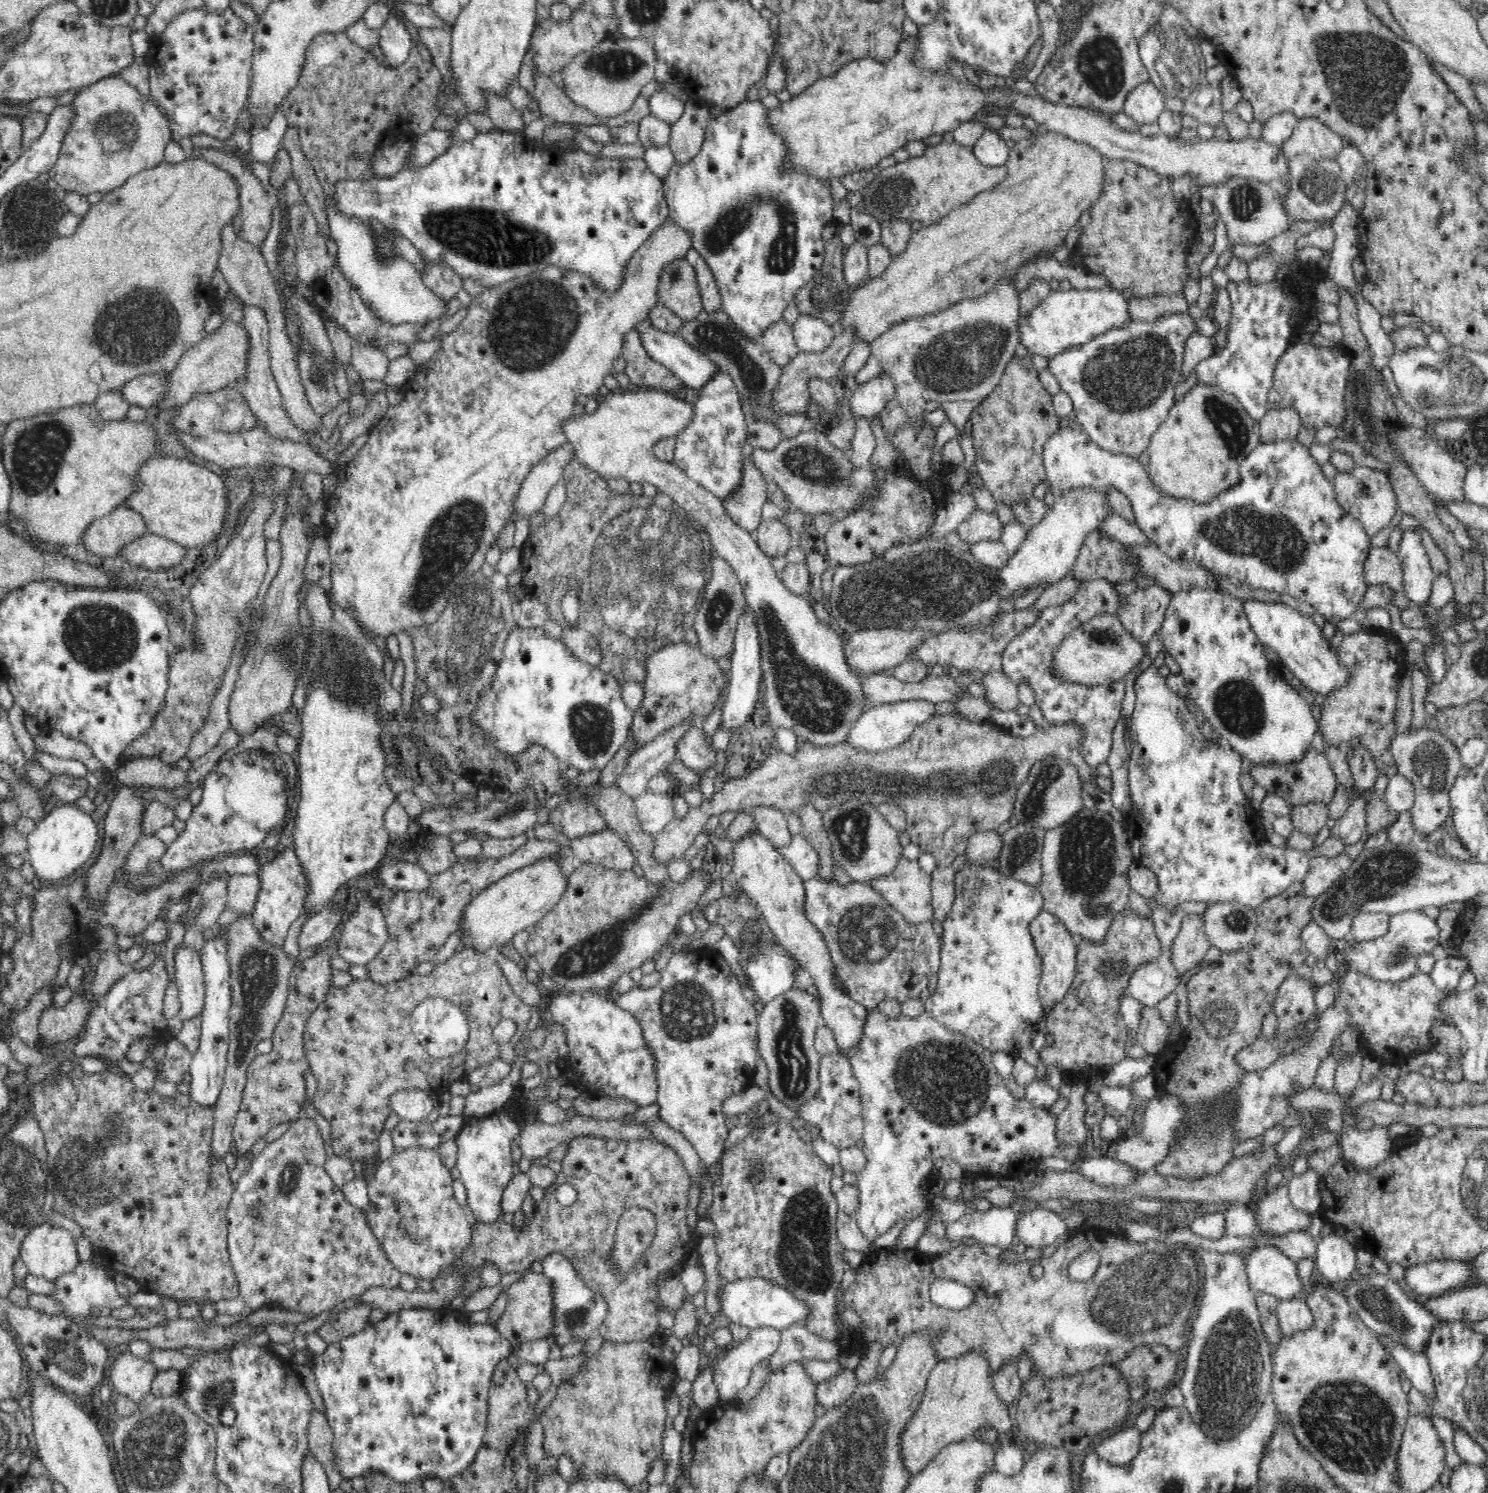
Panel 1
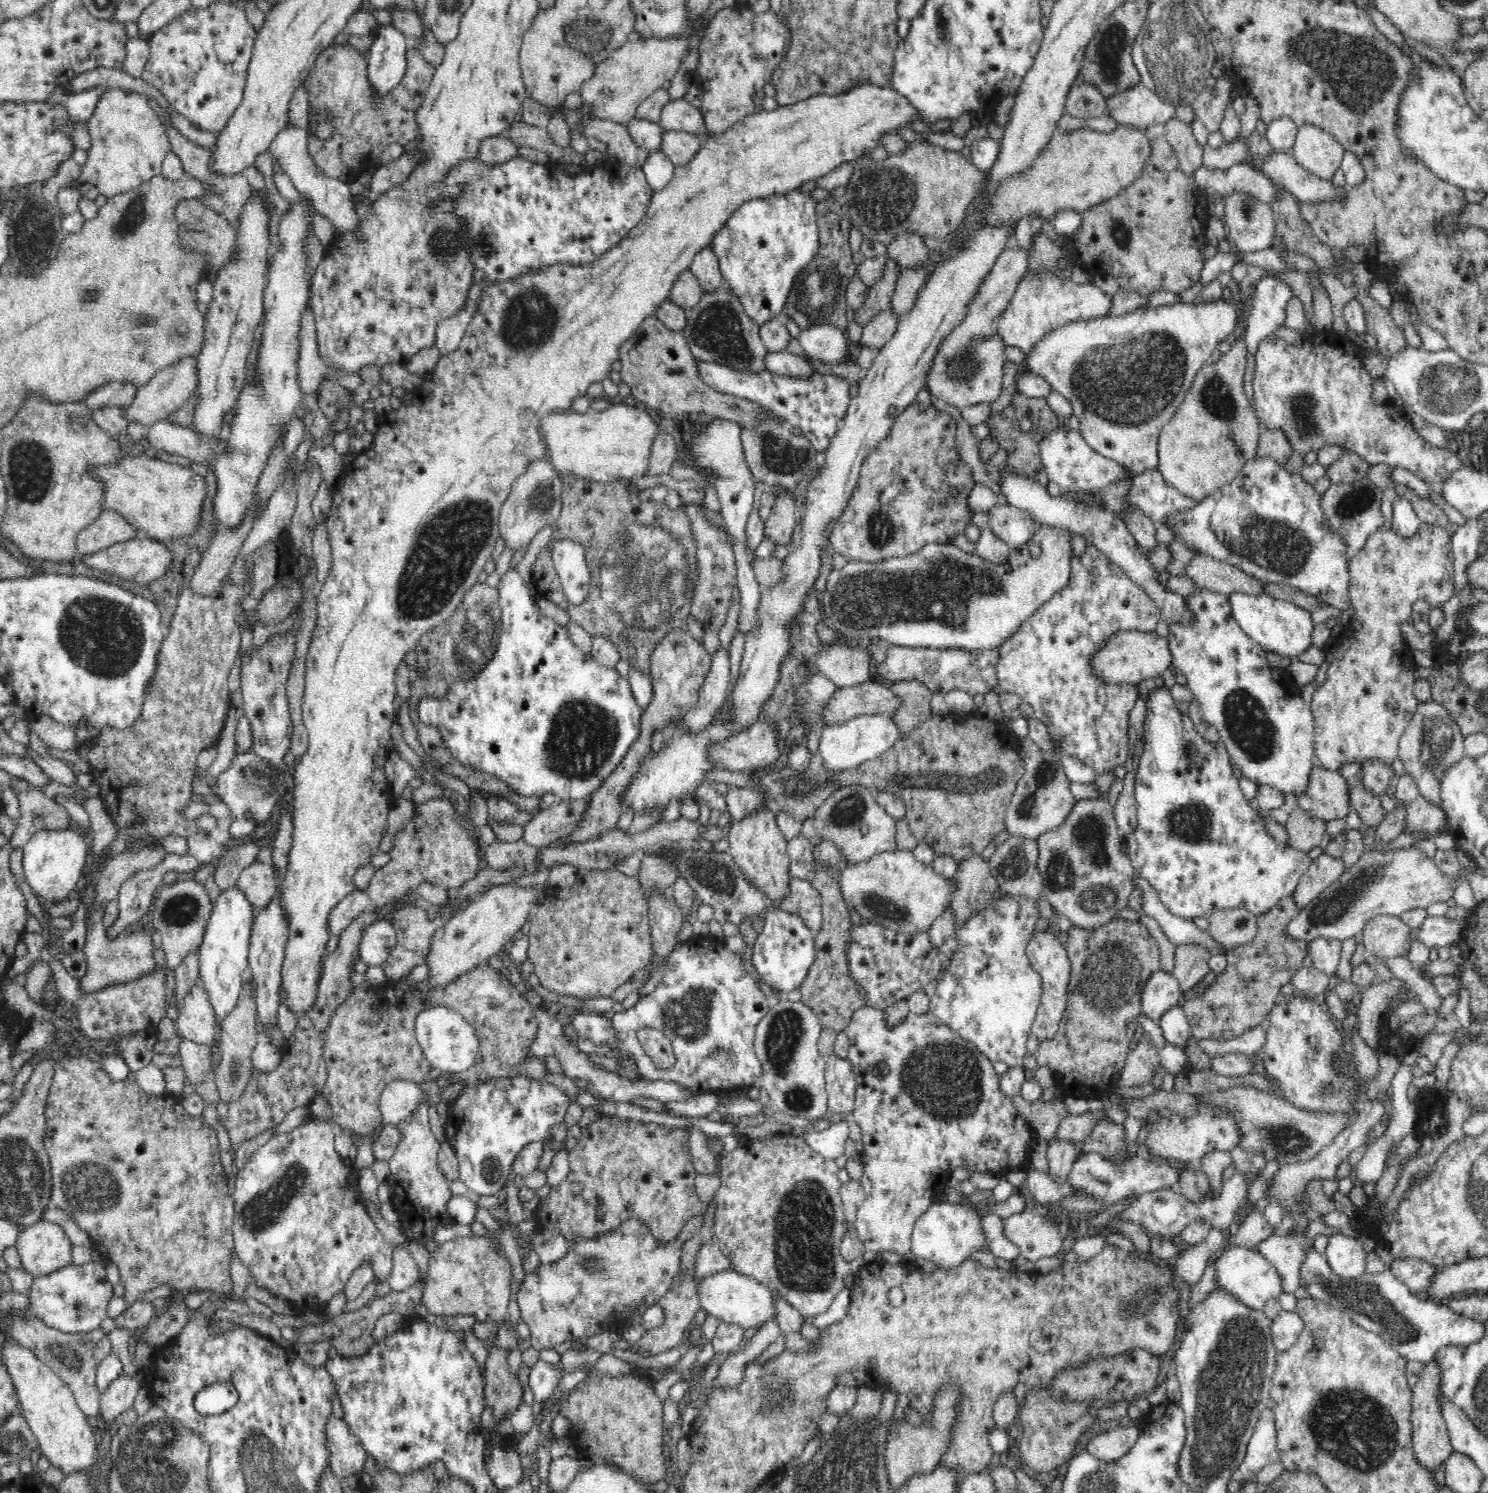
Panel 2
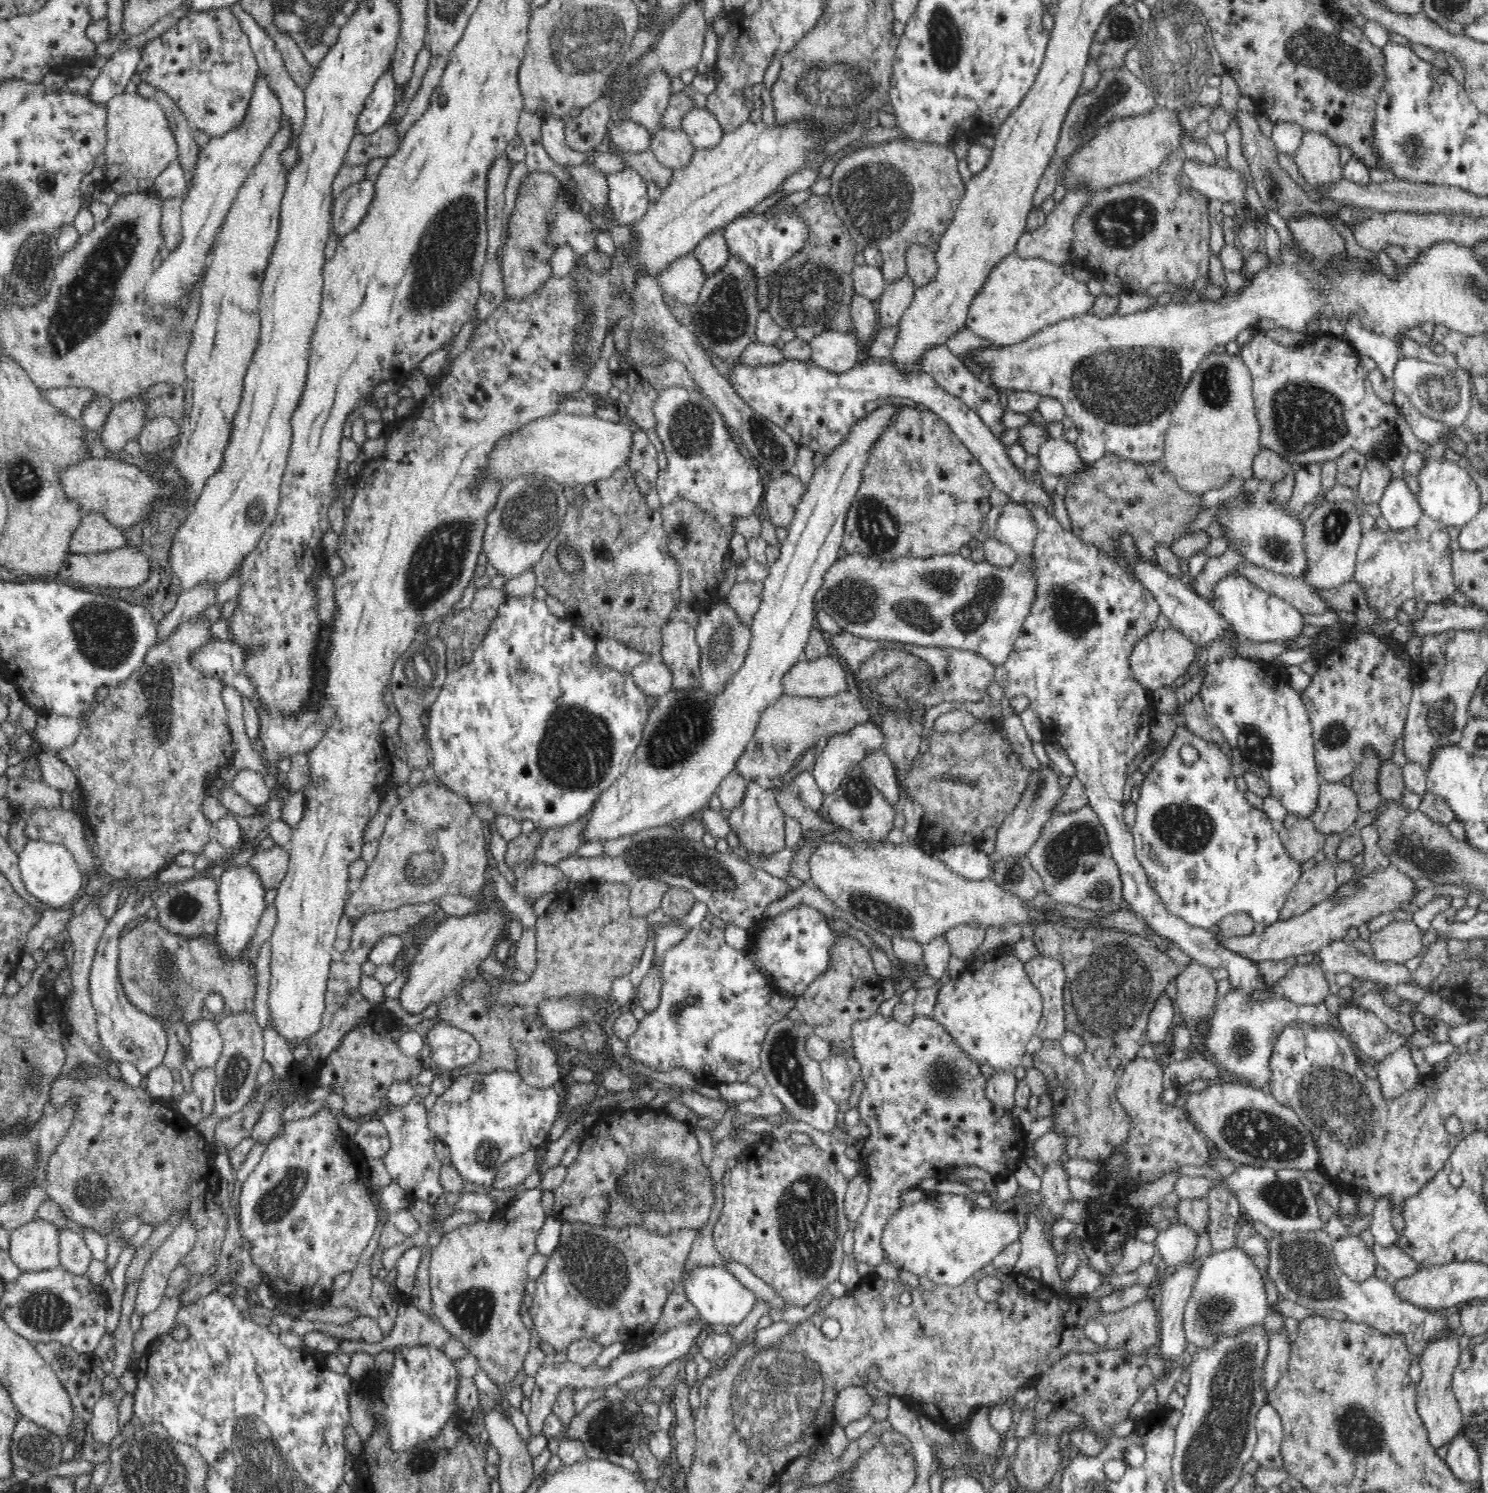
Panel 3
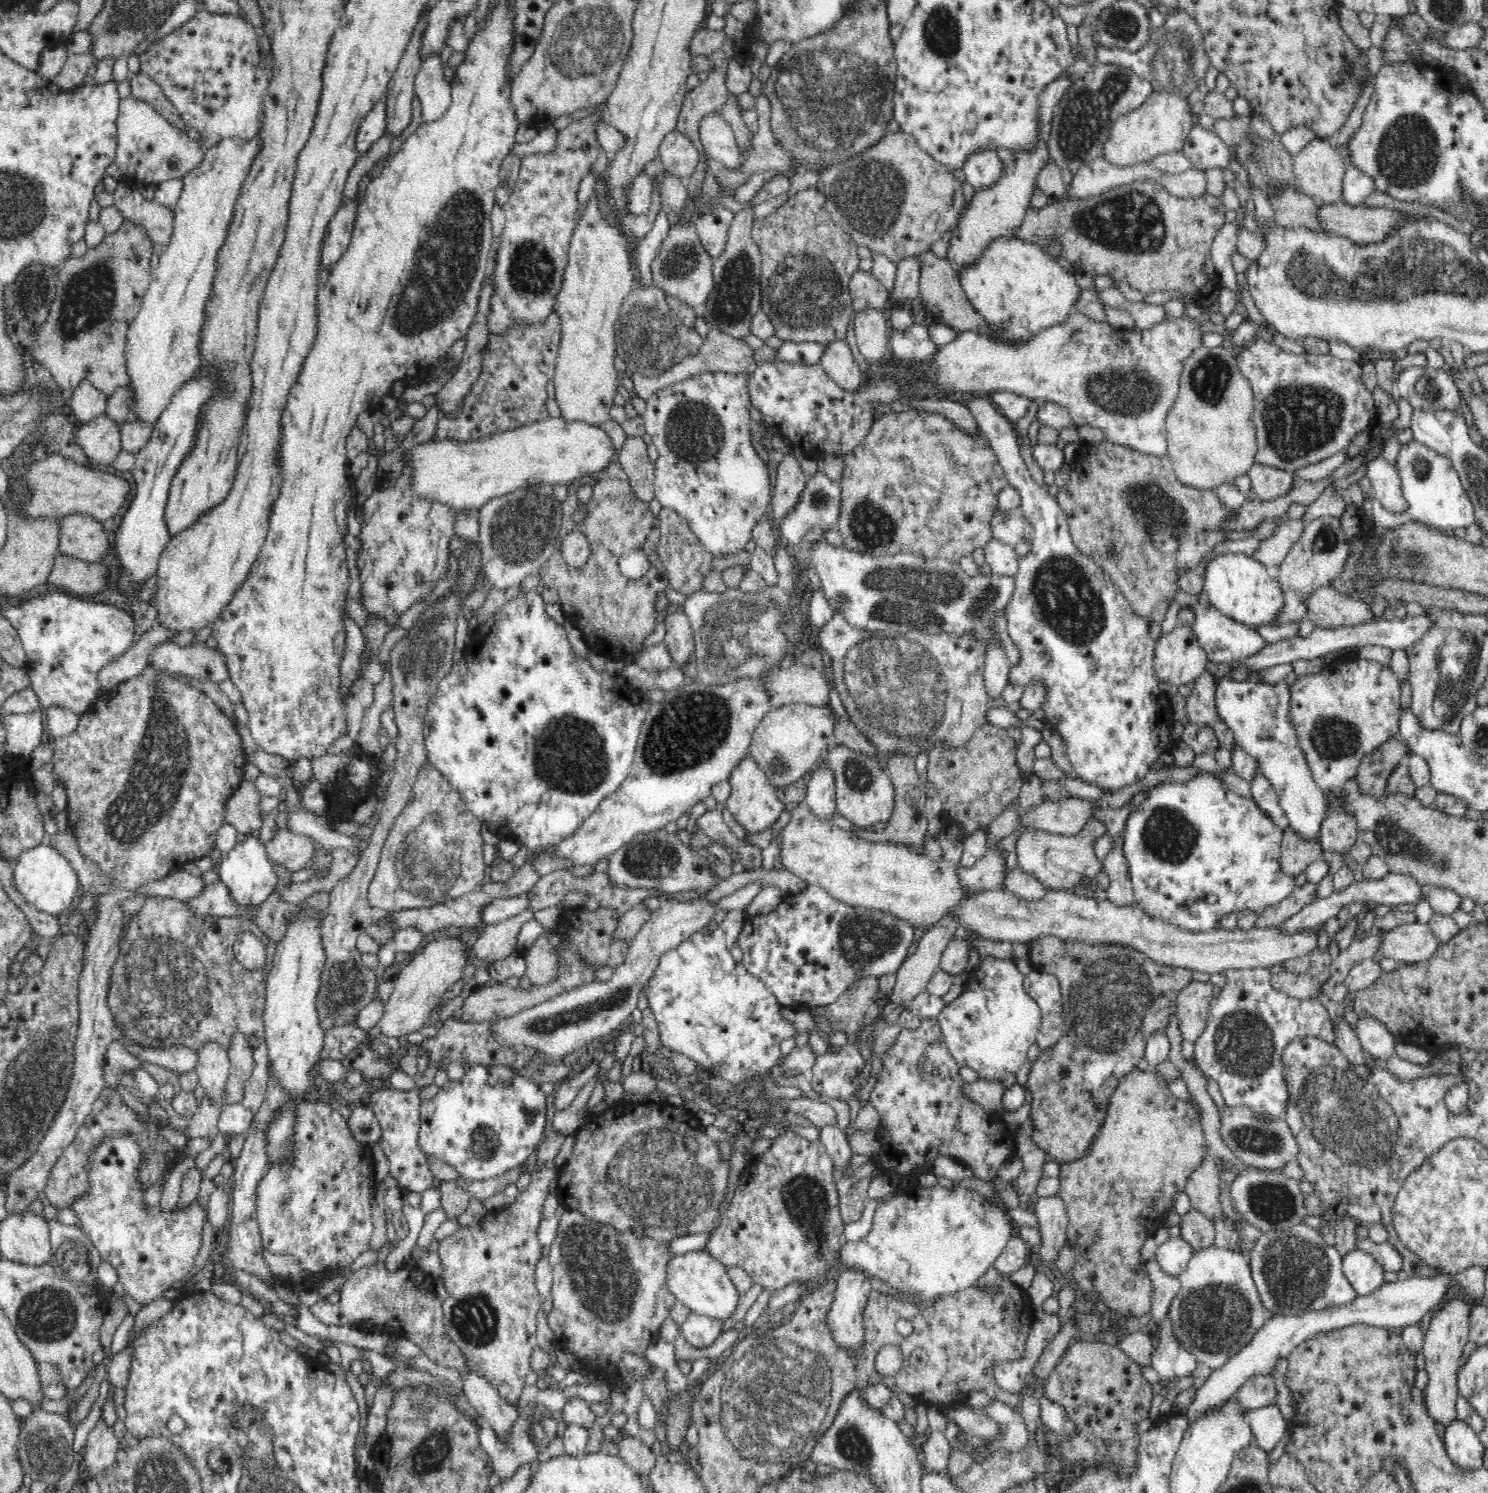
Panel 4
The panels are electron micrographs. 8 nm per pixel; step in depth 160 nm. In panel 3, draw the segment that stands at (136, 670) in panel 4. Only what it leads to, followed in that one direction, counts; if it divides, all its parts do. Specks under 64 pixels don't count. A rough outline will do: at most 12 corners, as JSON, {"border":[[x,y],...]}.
{"border":[[208,583],[181,591],[157,622],[154,645],[214,605]]}

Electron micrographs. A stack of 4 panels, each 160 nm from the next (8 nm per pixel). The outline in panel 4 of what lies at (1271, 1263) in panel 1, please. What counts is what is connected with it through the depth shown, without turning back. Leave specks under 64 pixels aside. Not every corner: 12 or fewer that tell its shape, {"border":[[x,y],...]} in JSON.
{"border":[[1240,1249],[1193,1251],[1167,1316],[1220,1368],[1266,1321]]}

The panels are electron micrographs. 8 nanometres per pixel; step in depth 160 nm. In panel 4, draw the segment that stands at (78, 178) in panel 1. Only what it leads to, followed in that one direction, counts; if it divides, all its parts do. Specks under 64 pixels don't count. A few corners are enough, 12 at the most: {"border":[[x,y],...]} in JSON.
{"border":[[119,100],[118,164],[136,180],[183,178],[196,140],[150,103]]}

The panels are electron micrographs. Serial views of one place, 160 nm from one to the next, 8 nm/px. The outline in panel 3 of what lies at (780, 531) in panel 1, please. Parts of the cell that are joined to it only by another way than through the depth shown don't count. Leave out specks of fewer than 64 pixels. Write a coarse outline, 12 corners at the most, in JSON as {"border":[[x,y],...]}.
{"border":[[796,472],[772,477],[764,494],[774,527],[787,529],[808,492]]}

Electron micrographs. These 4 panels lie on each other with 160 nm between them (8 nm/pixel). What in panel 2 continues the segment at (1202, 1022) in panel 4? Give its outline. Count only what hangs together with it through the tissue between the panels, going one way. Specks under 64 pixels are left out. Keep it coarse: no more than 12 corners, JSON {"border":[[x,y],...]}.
{"border":[[1178,945],[1173,976],[1182,994],[1211,972],[1200,945]]}

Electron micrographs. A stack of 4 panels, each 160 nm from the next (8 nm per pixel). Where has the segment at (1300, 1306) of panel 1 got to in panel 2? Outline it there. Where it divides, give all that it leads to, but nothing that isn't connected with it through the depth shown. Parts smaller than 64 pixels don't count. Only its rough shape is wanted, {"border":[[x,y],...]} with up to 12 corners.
{"border":[[1282,1310],[1271,1326],[1276,1354],[1297,1341],[1304,1323],[1295,1311]]}

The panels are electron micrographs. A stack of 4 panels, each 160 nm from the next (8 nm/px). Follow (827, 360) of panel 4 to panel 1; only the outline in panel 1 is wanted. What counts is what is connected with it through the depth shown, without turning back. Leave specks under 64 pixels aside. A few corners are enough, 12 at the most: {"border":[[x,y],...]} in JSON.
{"border":[[800,313],[793,324],[799,352],[821,353],[837,329]]}

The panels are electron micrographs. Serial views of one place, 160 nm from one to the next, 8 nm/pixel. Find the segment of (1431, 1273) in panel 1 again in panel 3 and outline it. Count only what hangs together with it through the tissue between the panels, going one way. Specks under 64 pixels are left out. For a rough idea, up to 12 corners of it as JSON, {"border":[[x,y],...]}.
{"border":[[1370,1245],[1391,1280],[1416,1274],[1418,1263],[1397,1245]]}

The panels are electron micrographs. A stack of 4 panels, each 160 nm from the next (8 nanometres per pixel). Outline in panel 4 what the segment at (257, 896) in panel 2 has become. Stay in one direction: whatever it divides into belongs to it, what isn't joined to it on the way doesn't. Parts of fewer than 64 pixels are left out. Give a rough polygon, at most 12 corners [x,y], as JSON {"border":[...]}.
{"border":[[276,831],[265,843],[270,860],[292,872],[315,855],[313,838]]}

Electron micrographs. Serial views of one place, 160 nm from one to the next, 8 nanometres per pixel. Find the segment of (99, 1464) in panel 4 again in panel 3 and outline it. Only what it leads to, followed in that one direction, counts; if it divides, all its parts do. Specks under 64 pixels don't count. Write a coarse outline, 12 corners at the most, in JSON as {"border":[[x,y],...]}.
{"border":[[112,1393],[93,1408],[89,1439],[110,1446],[119,1432]]}

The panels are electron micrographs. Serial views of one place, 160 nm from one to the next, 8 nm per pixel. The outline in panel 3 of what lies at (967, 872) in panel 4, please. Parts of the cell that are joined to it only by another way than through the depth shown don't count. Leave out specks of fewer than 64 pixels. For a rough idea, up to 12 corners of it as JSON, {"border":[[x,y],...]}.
{"border":[[1056,771],[1029,776],[1018,806],[1004,819],[990,874],[1002,859],[1026,855],[1062,798]]}

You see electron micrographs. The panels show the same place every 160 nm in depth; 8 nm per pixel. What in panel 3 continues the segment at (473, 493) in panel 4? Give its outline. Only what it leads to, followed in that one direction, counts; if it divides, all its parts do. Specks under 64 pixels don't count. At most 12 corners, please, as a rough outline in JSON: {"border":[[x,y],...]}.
{"border":[[566,412],[500,438],[473,490],[541,475],[595,484],[628,462],[626,424]]}

